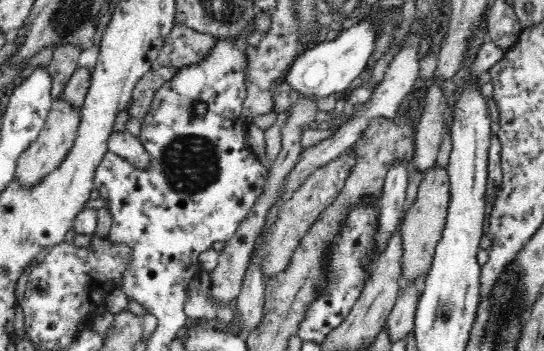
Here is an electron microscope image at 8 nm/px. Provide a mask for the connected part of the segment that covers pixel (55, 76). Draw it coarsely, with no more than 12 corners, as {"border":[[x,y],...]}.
{"border":[[56,48],[44,66],[52,99],[62,97],[74,73],[80,48]]}

